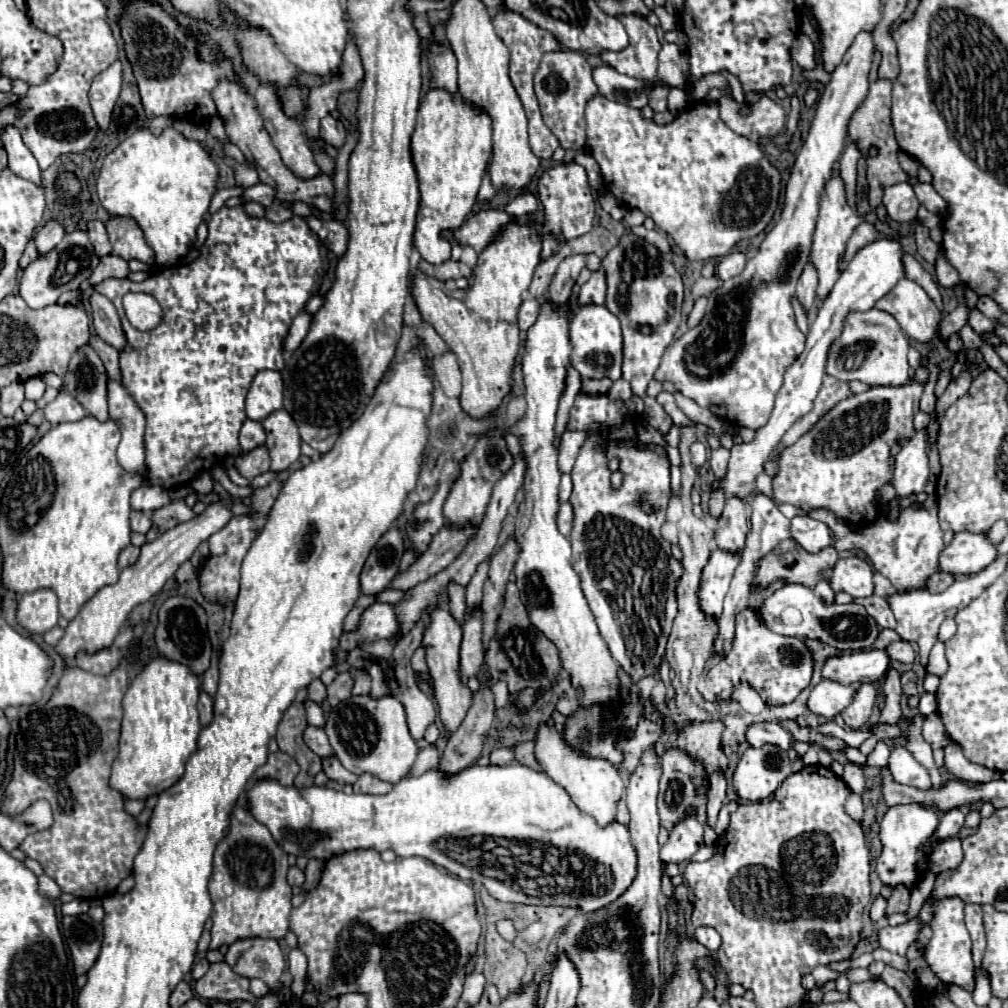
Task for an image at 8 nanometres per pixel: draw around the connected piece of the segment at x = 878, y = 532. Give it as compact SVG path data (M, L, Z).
M911 505L901 511L897 523L889 523L887 519L877 519L871 525L861 529L847 525L841 517L835 517L829 509L811 509L807 511L811 519L823 521L835 539L835 549L841 551L863 551L873 567L883 573L895 587L897 593L905 593L907 589L927 589L927 581L939 571L939 553L943 551L943 531L937 523L937 507L929 511L927 505Z

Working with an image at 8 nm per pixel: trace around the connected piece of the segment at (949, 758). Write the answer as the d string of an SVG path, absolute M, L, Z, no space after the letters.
M953 741L945 747L945 769L953 775L953 779L967 781L967 783L987 783L987 781L995 781L1001 777L999 771L969 763L963 757L961 747Z

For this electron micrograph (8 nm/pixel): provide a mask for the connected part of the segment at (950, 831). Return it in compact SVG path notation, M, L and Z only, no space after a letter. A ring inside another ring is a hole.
M949 809L945 813L945 817L941 819L939 827L937 827L937 835L939 839L947 839L947 837L955 837L959 833L959 829L963 827L965 821L965 813L963 809Z

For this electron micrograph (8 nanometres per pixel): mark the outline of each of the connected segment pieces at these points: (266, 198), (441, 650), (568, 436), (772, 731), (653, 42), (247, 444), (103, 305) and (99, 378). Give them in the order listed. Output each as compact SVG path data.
M257 183L257 185L249 187L243 193L243 201L257 201L263 207L271 207L273 205L273 199L275 199L275 191L273 191L273 187L269 187L265 183Z
M437 609L431 615L431 625L427 633L423 635L423 647L427 651L427 667L433 679L433 693L435 701L439 705L439 717L441 723L449 733L455 733L459 729L463 717L467 715L467 709L473 701L473 691L465 685L465 681L459 677L459 647L461 647L461 623L457 623L449 611Z
M567 430L563 433L561 447L559 447L559 471L561 473L569 473L571 471L583 441L585 441L583 433L571 433L571 431Z
M757 723L751 725L747 731L747 741L751 747L761 747L763 743L779 745L783 751L789 751L795 743L795 737L791 737L789 729L783 729L779 723Z
M637 15L619 17L627 29L629 45L621 53L603 51L601 59L627 77L635 77L653 87L663 85L657 75L657 55L661 51L661 43L657 39L655 27L647 23L647 19Z
M247 419L239 431L239 443L241 443L241 449L247 453L259 445L265 443L265 429L259 421L253 421L253 419Z
M97 291L89 297L89 303L91 303L91 309L93 309L95 333L105 343L109 343L111 347L121 351L125 347L125 335L123 335L117 311L115 311L115 305L111 305L111 301L107 301L107 297L103 297Z
M83 345L71 359L69 369L63 377L67 391L87 409L89 415L99 421L109 419L107 413L107 373L101 357L91 349L91 345Z

